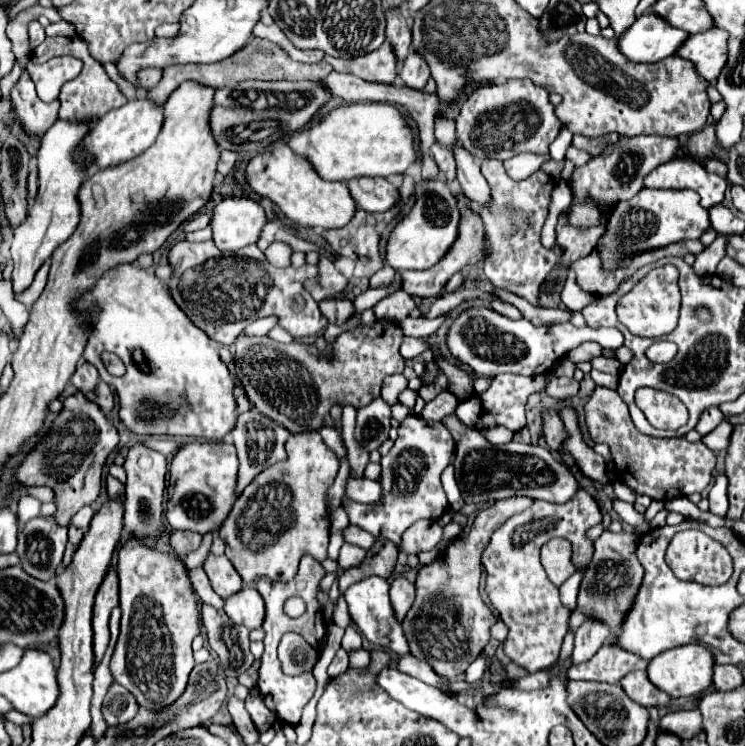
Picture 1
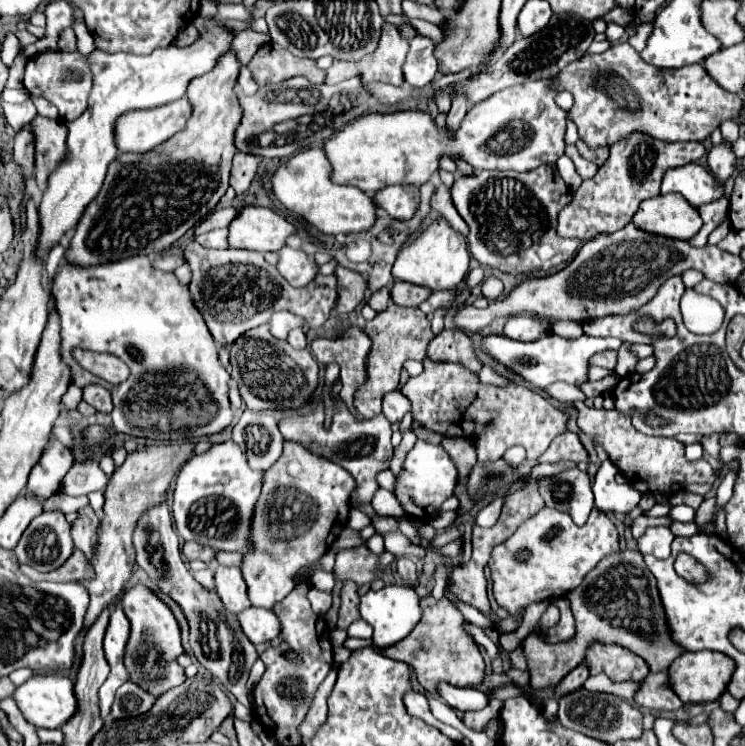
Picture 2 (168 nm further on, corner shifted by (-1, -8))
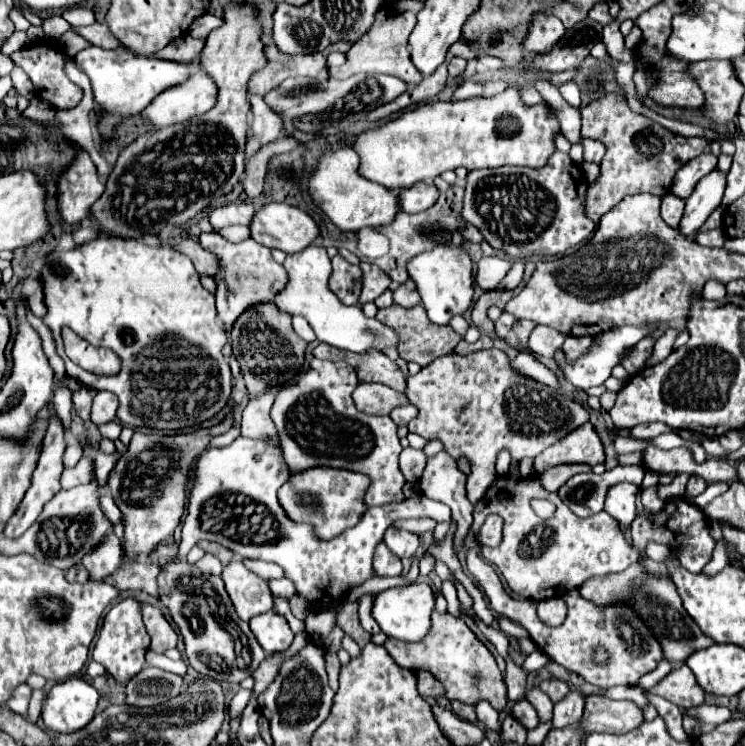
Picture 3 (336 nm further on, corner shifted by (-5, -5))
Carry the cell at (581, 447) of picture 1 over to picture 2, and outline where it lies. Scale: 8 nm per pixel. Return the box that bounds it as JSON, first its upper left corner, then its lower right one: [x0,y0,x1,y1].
[594,460,640,514]

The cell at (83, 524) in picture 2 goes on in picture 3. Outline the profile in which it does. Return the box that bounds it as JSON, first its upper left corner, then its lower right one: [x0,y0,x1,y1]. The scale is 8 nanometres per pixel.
[82,533,124,583]

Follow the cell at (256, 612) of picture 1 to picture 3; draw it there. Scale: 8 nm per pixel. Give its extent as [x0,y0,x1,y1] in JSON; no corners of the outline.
[250,611,294,653]

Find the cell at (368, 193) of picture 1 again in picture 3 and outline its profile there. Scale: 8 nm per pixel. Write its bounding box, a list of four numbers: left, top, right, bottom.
[400,183,438,213]

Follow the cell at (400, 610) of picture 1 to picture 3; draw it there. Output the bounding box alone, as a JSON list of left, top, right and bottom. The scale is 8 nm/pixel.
[384,527,418,559]

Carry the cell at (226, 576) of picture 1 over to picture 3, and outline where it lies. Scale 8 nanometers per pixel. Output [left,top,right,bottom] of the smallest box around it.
[222,559,272,621]

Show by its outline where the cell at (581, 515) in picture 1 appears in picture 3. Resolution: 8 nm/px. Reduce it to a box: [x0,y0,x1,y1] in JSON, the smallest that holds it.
[472,475,640,601]

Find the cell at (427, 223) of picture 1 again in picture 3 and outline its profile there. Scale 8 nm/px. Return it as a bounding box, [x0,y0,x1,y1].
[410,247,474,325]

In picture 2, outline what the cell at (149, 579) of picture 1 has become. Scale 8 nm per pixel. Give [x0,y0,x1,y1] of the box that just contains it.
[122,584,186,698]

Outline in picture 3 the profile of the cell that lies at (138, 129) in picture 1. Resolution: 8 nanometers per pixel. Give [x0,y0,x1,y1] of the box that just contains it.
[142,71,218,129]

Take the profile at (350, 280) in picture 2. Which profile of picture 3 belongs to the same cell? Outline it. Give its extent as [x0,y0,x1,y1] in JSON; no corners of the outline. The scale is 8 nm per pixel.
[360,263,392,305]

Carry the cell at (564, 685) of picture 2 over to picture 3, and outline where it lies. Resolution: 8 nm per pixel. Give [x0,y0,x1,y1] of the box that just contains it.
[552,691,584,729]

